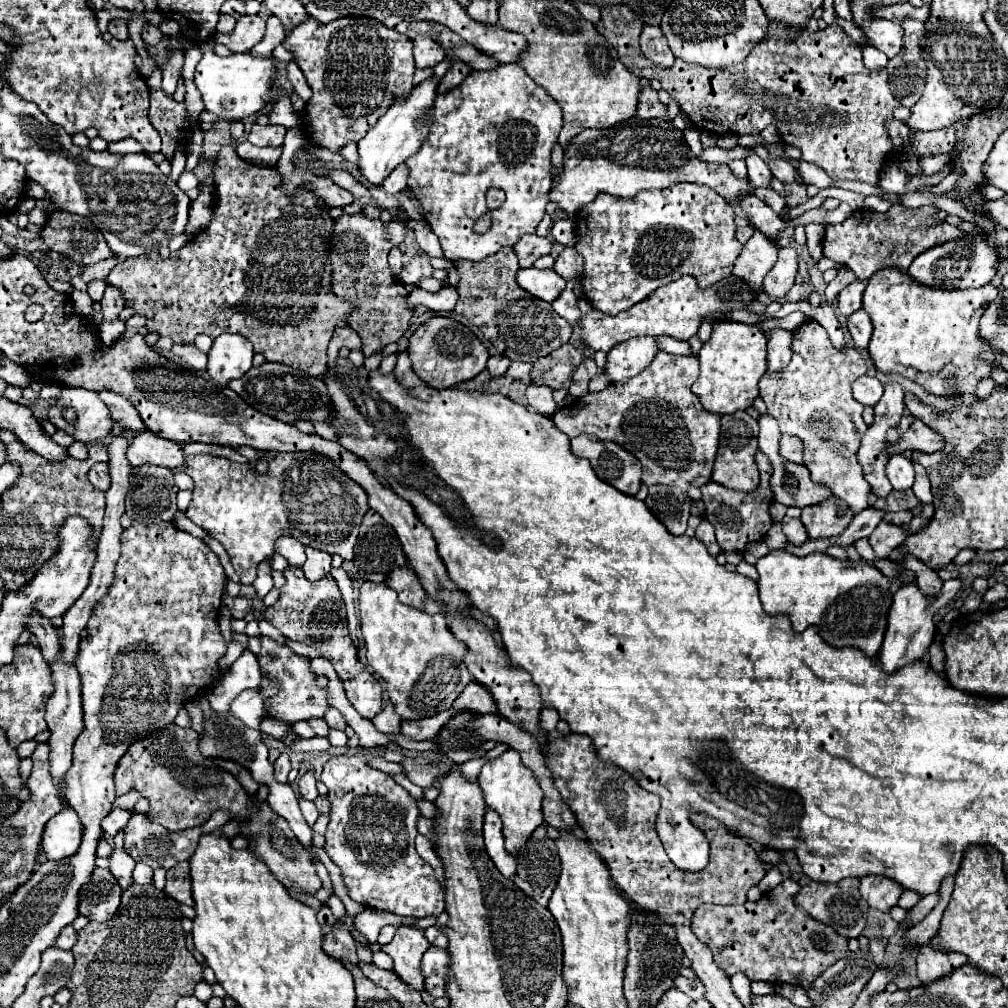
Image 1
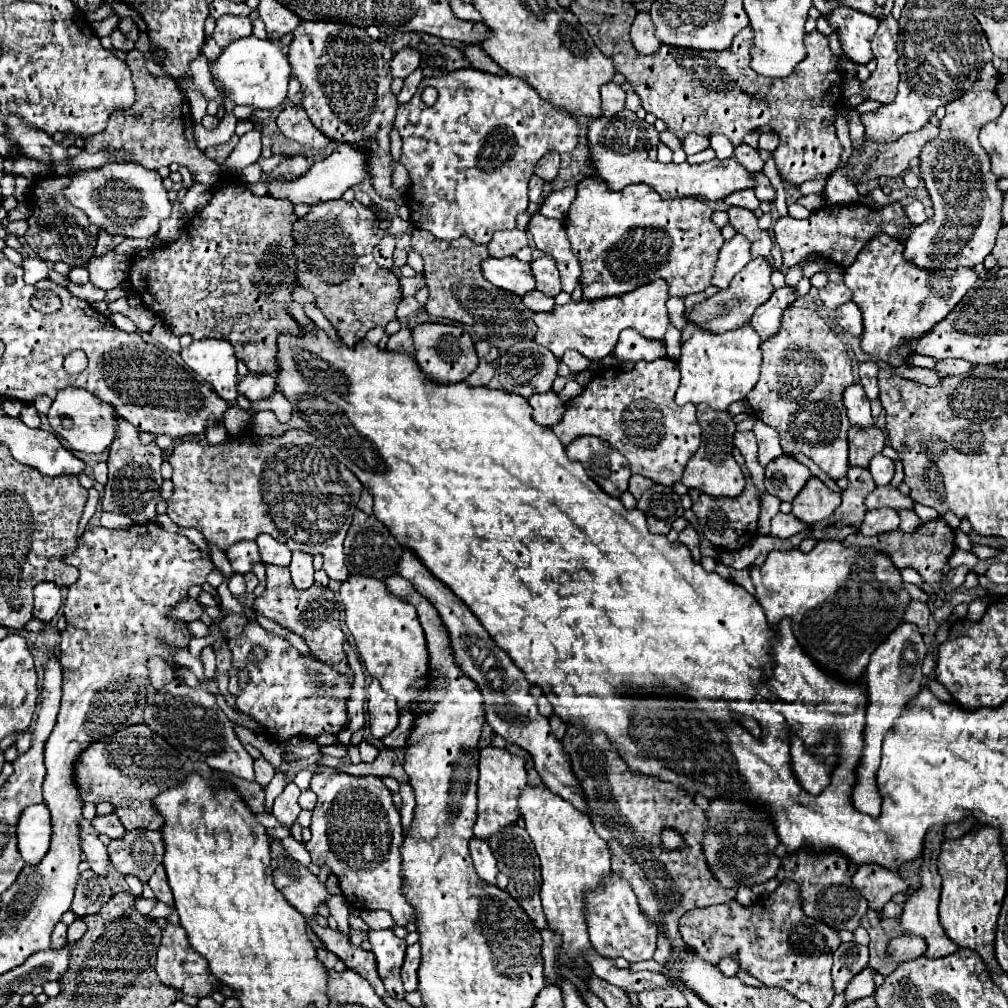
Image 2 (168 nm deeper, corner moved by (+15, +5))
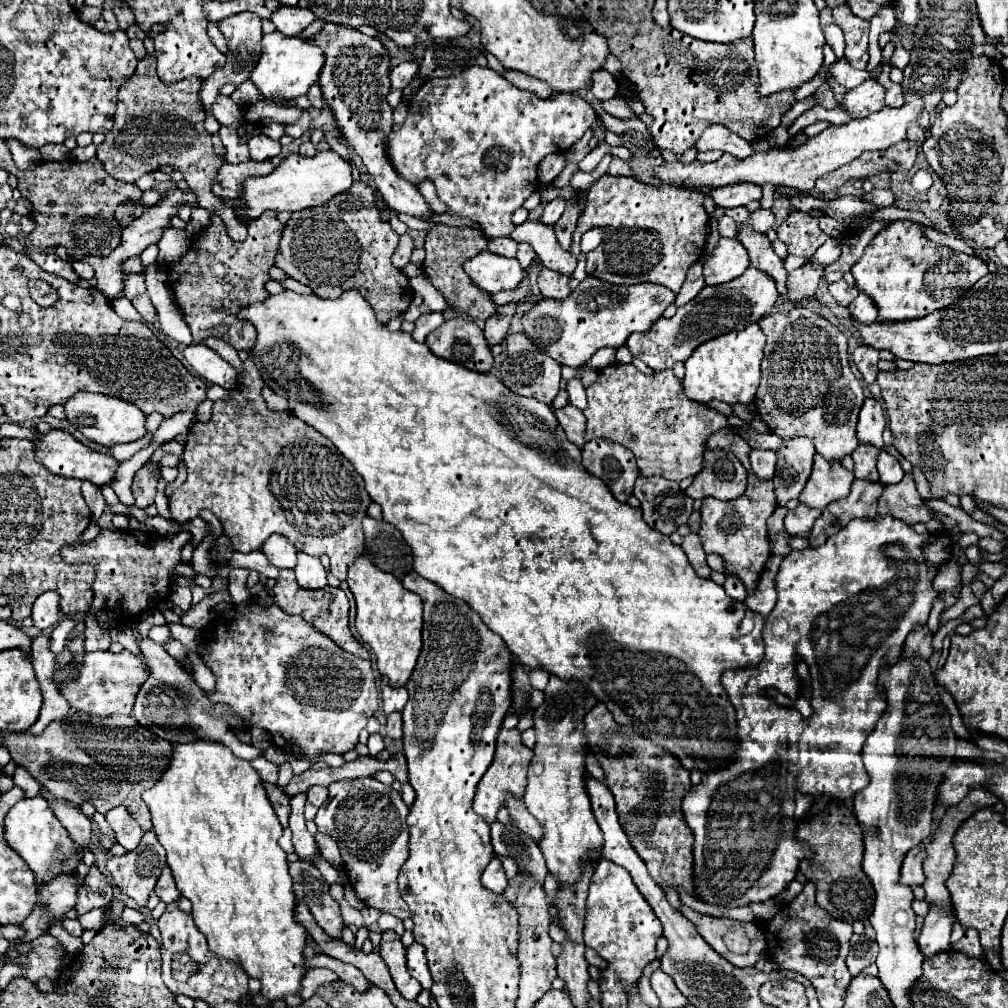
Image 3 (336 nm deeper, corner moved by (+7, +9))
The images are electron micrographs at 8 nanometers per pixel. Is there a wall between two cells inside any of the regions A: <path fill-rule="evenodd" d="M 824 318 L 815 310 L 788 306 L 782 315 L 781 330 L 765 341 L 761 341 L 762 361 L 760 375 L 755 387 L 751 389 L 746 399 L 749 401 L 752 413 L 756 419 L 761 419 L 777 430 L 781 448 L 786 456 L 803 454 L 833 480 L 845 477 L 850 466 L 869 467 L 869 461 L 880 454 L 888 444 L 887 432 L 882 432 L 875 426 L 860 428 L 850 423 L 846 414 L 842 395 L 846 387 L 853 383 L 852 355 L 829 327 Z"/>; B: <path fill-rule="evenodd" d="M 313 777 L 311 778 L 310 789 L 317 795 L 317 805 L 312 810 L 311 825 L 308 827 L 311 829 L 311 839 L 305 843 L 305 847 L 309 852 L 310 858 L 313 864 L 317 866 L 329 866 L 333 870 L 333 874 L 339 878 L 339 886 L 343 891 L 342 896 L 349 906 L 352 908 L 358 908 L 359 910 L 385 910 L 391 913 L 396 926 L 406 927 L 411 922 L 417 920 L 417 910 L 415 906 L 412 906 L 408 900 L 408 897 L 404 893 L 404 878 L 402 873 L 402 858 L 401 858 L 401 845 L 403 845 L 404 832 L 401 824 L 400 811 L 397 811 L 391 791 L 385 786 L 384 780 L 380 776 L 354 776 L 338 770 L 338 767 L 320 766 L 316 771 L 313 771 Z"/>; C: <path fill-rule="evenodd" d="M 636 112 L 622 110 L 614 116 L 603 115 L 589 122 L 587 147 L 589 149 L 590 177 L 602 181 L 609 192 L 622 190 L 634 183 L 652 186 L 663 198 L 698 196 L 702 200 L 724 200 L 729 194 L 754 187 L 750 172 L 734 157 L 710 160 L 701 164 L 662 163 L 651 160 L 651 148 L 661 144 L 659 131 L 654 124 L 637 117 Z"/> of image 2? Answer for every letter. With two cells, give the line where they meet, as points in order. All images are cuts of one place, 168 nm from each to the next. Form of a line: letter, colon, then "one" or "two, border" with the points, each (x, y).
A: two, border (851, 424), (846, 431), (847, 460), (850, 465)
B: one
C: one

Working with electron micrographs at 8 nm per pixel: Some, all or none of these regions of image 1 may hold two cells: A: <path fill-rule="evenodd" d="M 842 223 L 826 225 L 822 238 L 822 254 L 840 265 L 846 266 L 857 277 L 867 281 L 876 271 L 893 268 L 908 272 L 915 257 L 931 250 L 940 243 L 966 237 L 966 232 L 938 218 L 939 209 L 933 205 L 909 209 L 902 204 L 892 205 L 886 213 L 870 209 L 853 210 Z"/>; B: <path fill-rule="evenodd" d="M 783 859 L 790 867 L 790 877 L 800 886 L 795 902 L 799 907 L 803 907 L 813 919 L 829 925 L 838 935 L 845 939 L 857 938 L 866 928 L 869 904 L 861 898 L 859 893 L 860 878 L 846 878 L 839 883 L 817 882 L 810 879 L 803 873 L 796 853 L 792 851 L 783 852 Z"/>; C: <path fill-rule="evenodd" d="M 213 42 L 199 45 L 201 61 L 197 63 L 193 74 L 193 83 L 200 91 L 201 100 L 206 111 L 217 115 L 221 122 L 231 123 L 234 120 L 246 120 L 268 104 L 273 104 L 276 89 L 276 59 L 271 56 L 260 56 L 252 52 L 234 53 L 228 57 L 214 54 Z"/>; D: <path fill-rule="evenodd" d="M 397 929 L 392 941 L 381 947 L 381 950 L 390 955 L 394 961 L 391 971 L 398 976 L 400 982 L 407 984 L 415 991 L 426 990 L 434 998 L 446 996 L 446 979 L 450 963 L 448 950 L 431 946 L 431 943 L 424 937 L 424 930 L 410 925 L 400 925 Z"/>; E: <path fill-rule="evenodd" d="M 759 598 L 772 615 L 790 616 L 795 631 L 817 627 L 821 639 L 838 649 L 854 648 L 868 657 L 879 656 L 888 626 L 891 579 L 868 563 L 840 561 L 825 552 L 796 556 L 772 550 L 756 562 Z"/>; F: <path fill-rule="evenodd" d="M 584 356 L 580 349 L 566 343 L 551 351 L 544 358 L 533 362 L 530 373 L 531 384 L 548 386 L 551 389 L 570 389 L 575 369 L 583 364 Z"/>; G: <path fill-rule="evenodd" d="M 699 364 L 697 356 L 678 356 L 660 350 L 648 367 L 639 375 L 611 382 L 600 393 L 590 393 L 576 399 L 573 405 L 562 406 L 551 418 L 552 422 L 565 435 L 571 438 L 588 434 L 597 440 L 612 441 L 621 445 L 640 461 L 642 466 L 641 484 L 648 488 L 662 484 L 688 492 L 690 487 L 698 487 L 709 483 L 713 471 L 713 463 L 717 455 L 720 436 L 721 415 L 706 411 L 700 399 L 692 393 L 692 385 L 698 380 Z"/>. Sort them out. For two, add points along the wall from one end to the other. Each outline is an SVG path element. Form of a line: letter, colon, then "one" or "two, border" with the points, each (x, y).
A: one
B: one
C: one
D: two, border (431, 946), (423, 953), (420, 962), (424, 989)
E: one
F: one
G: one

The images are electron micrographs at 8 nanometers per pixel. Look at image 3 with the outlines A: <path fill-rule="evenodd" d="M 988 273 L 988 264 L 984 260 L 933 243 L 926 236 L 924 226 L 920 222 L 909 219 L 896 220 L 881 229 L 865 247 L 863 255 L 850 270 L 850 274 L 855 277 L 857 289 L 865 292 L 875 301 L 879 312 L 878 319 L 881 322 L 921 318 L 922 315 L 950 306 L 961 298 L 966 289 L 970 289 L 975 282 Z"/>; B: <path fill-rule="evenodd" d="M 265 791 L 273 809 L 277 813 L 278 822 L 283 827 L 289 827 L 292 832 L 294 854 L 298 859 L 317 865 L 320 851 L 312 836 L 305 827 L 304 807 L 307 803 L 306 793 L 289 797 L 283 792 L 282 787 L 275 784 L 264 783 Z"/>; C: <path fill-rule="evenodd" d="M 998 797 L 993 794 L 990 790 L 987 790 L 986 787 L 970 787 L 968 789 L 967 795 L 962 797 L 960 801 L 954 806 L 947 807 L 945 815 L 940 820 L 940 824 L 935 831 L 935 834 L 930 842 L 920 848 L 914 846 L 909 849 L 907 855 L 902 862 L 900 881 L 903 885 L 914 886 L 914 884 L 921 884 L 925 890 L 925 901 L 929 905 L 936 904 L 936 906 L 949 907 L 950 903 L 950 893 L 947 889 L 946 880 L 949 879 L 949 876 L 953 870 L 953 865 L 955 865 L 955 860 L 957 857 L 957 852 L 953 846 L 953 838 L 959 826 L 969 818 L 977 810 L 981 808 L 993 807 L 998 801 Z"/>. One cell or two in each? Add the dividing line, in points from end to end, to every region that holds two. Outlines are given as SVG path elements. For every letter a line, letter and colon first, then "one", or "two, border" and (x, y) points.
A: one
B: two, border (290, 797), (289, 812), (288, 826)
C: two, border (924, 848), (926, 855), (922, 864), (922, 870), (925, 878), (922, 885)

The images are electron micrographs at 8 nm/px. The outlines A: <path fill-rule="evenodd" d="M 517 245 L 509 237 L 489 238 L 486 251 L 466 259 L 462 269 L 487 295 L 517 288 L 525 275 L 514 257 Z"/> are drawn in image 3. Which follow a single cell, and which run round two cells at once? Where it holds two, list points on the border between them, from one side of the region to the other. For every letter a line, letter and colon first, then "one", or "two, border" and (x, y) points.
A: two, border (486, 251), (500, 255), (513, 257)

